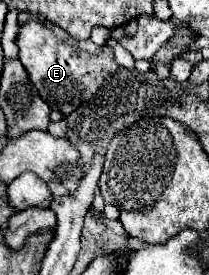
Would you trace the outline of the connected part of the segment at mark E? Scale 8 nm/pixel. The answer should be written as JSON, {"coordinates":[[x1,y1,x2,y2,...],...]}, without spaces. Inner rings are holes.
{"coordinates":[[30,20,20,26,20,32,16,36,16,46,20,50,18,60,24,64,30,82,40,92,40,98,52,110,60,110,64,116,76,110,84,100,94,98,102,82,118,70,118,64,114,62,114,54,108,46,104,46,100,54,82,52,66,42,56,40,52,30,36,20]]}

